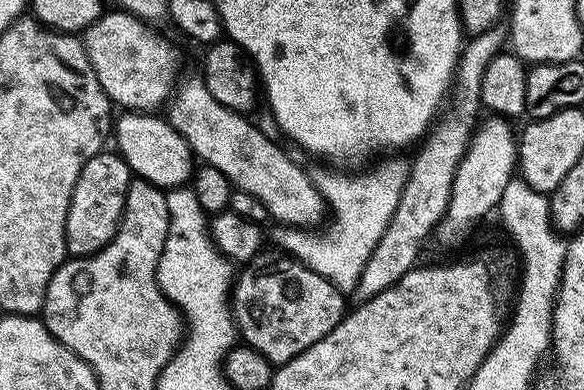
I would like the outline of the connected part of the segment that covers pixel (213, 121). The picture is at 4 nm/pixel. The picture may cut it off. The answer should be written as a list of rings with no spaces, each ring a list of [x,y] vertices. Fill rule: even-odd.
[[[195,75],[183,86],[180,84],[166,109],[167,121],[185,139],[185,143],[189,143],[192,154],[202,164],[217,167],[217,171],[230,179],[238,192],[254,197],[265,213],[267,209],[268,215],[279,221],[275,223],[280,226],[315,227],[322,217],[324,220],[328,205],[319,193],[312,174],[307,174],[277,142],[270,141],[250,121],[250,116],[217,103],[217,99],[209,95],[202,76]]]

